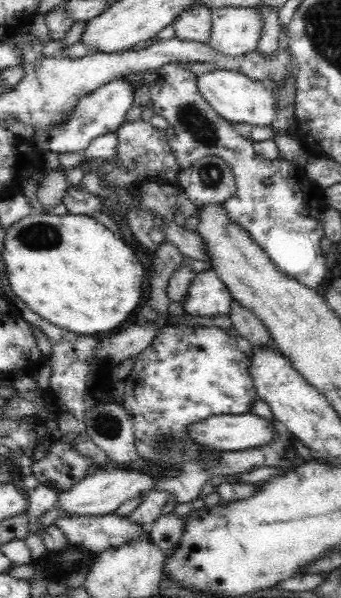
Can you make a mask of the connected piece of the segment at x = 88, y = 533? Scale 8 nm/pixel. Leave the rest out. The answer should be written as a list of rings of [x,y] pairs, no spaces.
[[[115,513],[93,517],[65,515],[58,518],[53,525],[67,538],[67,545],[93,550],[93,553],[119,547],[121,543],[143,535],[146,529]]]

